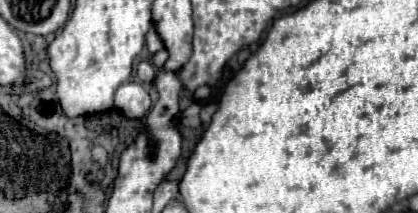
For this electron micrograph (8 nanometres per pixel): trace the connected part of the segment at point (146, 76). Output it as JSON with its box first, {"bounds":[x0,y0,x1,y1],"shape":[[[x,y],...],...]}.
{"bounds":[137,60,155,82],"shape":[[[147,60],[139,62],[137,76],[139,76],[139,80],[141,80],[141,82],[153,82],[153,78],[155,78],[155,68],[153,68],[153,64],[151,64],[151,62],[147,62]]]}

